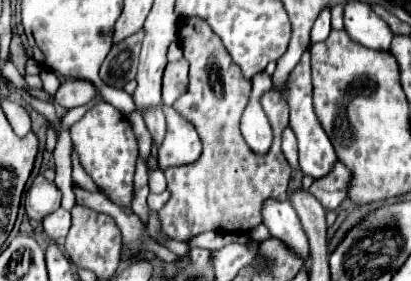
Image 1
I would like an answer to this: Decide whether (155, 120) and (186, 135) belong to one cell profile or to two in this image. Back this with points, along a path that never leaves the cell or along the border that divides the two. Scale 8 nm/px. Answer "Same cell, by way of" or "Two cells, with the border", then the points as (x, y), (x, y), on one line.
Two cells, with the border (158, 148), (161, 146), (161, 143), (163, 142), (166, 133), (166, 115), (164, 114), (163, 106)

